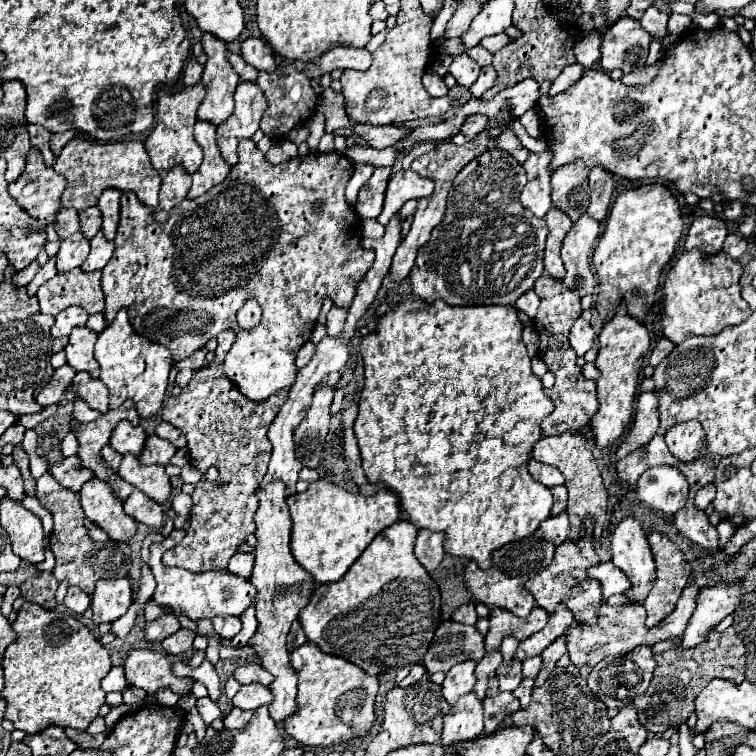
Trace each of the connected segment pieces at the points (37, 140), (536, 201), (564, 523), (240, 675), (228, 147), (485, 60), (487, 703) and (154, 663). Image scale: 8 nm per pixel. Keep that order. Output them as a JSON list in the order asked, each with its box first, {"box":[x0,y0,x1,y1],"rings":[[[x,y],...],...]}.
[{"box":[28,124,54,166],"rings":[[[28,124],[28,134],[30,134],[30,140],[32,140],[32,146],[38,146],[38,150],[42,152],[46,166],[52,166],[54,154],[52,154],[52,150],[48,146],[50,132],[44,126],[40,126],[40,124]]]},{"box":[520,150,554,218],"rings":[[[544,150],[538,154],[532,152],[522,164],[528,174],[528,182],[524,190],[520,192],[520,200],[522,200],[522,206],[528,208],[538,218],[542,218],[552,206],[552,200],[550,200],[550,174],[552,172],[548,168],[552,156],[554,154],[550,150]]]},{"box":[540,512,570,544],"rings":[[[566,512],[558,514],[558,516],[552,516],[552,518],[546,518],[542,524],[540,524],[540,534],[544,540],[550,540],[552,544],[562,544],[566,538],[568,538],[568,532],[570,532],[570,526],[568,526],[568,516]]]},{"box":[234,662,274,686],"rings":[[[248,662],[248,664],[242,664],[234,670],[234,678],[240,682],[240,684],[252,684],[252,682],[258,682],[258,684],[264,684],[268,686],[274,676],[270,672],[266,672],[258,662]]]},{"box":[216,80,268,166],"rings":[[[242,80],[236,88],[234,102],[236,108],[232,116],[216,128],[216,140],[228,166],[234,166],[238,162],[238,154],[236,154],[238,140],[254,136],[254,132],[260,126],[260,118],[268,108],[266,98],[262,96],[262,90],[258,88],[256,82]]]},{"box":[466,44,492,66],"rings":[[[480,44],[478,46],[474,46],[474,48],[470,48],[470,52],[466,52],[470,58],[474,58],[476,60],[476,64],[480,64],[480,66],[488,66],[488,64],[492,64],[492,54],[486,50],[486,48],[482,48]]]},{"box":[484,678,520,734],"rings":[[[492,678],[486,698],[484,698],[484,730],[492,734],[498,728],[498,724],[506,716],[514,714],[518,708],[520,704],[512,696],[512,692],[498,692],[498,680]]]},{"box":[124,648,192,704],"rings":[[[134,648],[136,662],[128,666],[124,662],[128,684],[146,690],[148,704],[156,702],[156,694],[162,688],[170,688],[174,694],[182,696],[190,692],[192,678],[176,678],[172,672],[172,662],[162,654],[150,648]]]}]

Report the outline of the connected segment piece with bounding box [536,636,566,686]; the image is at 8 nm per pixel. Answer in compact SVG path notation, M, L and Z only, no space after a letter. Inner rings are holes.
M560 636L560 638L556 638L556 640L540 654L540 656L542 656L542 668L540 668L538 676L536 676L536 686L540 686L542 682L546 682L546 678L548 678L550 672L554 670L556 660L558 660L564 652L566 652L566 638Z

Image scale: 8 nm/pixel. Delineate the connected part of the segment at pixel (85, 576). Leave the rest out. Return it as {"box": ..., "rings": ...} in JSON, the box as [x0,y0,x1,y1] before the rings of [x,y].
{"box":[36,472,130,594],"rings":[[[46,472],[42,478],[36,480],[36,498],[46,510],[50,510],[54,520],[54,530],[50,534],[48,546],[56,558],[52,574],[58,582],[68,582],[70,586],[78,586],[86,594],[92,594],[94,584],[100,578],[120,578],[130,572],[130,548],[126,542],[94,542],[90,538],[88,528],[84,526],[84,512],[80,506],[78,492],[62,488],[62,484],[58,484],[50,476],[50,472]]]}

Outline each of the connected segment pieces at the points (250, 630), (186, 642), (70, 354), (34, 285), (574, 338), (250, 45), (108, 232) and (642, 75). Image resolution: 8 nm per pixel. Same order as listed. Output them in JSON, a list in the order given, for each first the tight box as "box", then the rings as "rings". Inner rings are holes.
[{"box":[232,606,256,646],"rings":[[[250,606],[242,616],[240,616],[240,620],[242,620],[242,630],[232,638],[232,644],[234,646],[244,646],[252,636],[254,636],[254,632],[256,632],[256,616],[254,616],[254,606]]]},{"box":[162,628,196,654],"rings":[[[180,628],[178,632],[174,632],[172,636],[168,636],[164,642],[162,642],[162,648],[168,652],[168,654],[186,654],[192,650],[192,642],[194,642],[196,634],[188,628]]]},{"box":[64,328,98,378],"rings":[[[74,328],[74,332],[70,334],[70,342],[64,348],[66,350],[66,362],[74,368],[74,370],[86,370],[90,372],[92,378],[98,378],[98,362],[94,360],[94,344],[98,340],[98,332],[90,330],[90,328]]]},{"box":[28,258,58,296],"rings":[[[50,258],[50,260],[40,268],[40,272],[34,276],[34,280],[28,284],[28,294],[30,294],[30,296],[36,294],[38,286],[42,286],[46,280],[50,280],[50,278],[56,276],[56,274],[58,274],[58,270],[56,270],[56,260]]]},{"box":[570,316,594,356],"rings":[[[580,316],[580,318],[574,322],[572,330],[570,330],[570,346],[574,348],[574,352],[576,352],[578,356],[584,356],[584,354],[592,348],[592,342],[594,342],[594,330],[592,330],[592,326]]]},{"box":[240,38,276,72],"rings":[[[248,38],[242,42],[242,48],[240,48],[240,54],[242,58],[252,64],[254,68],[258,70],[264,70],[264,72],[274,72],[276,68],[276,60],[274,60],[274,50],[270,48],[270,44],[262,38]]]},{"box":[98,188,122,240],"rings":[[[108,188],[106,192],[102,192],[100,202],[98,202],[98,208],[102,212],[102,220],[104,220],[102,232],[104,232],[106,240],[114,240],[114,234],[116,234],[116,226],[120,220],[120,194],[122,192]]]},{"box":[620,60,660,84],"rings":[[[660,60],[656,64],[650,64],[650,66],[642,66],[640,70],[634,70],[634,72],[628,72],[624,74],[620,80],[624,84],[648,84],[650,80],[654,80],[654,74],[658,74],[658,68],[660,68]]]}]

